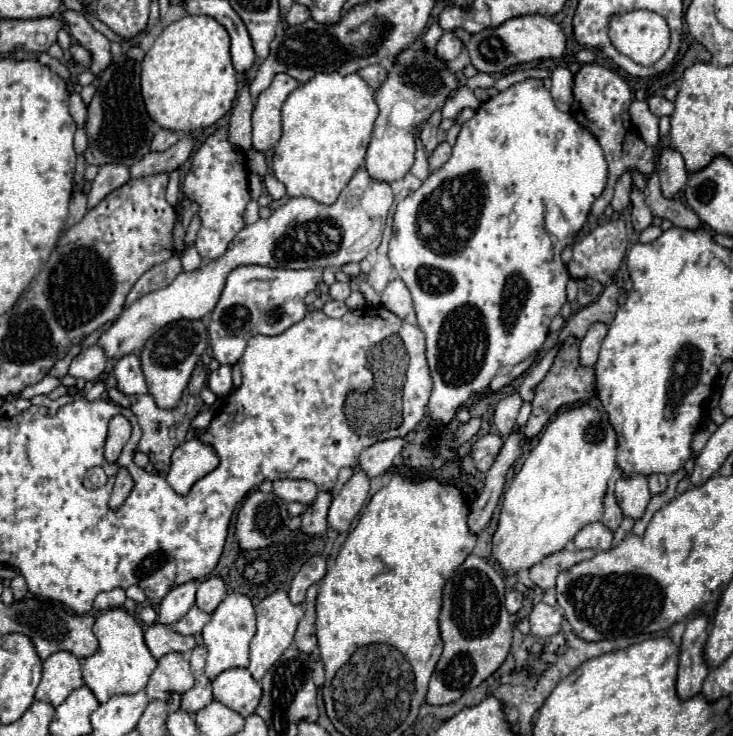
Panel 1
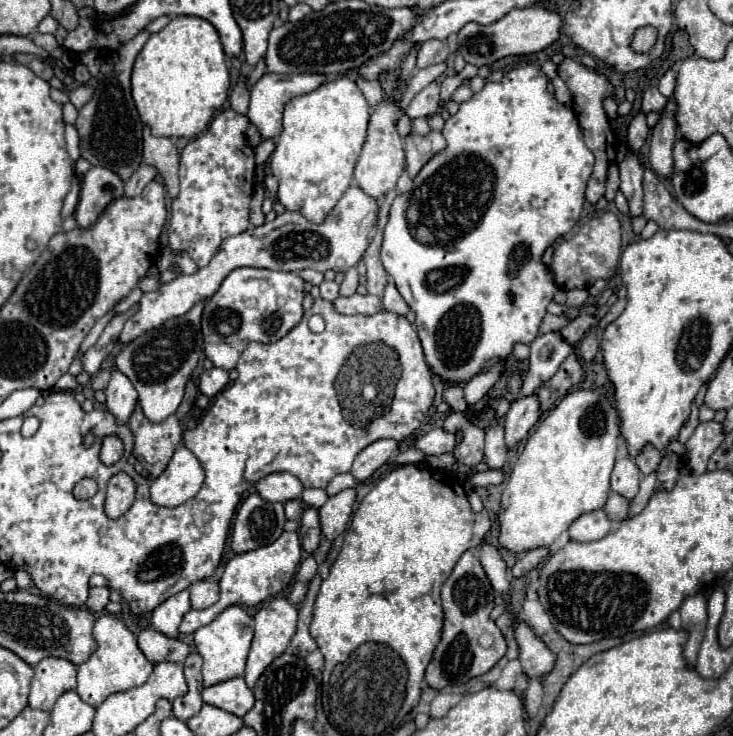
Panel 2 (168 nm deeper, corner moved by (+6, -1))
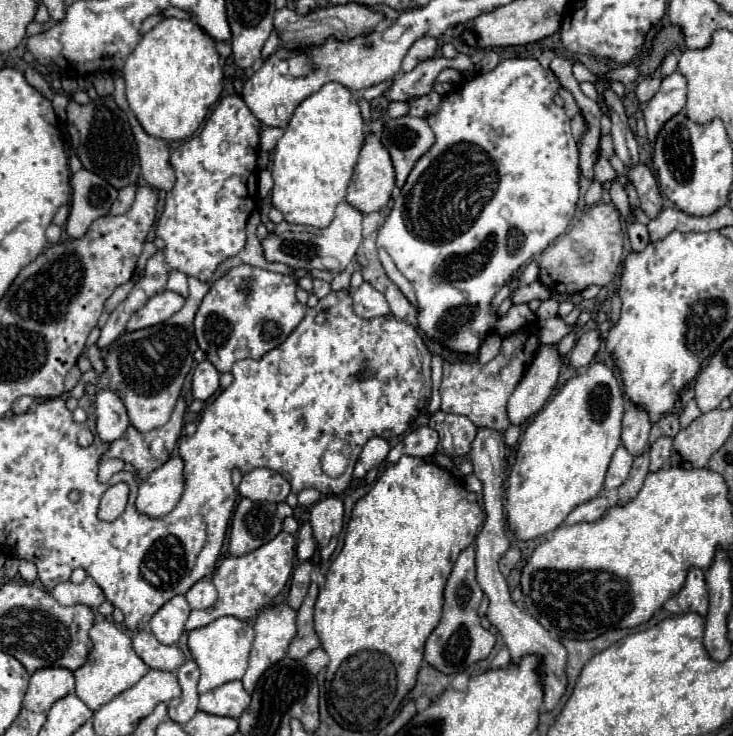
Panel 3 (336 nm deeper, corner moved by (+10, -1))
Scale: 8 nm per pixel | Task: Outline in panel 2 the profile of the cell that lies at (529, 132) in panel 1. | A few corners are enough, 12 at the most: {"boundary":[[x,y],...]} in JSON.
{"boundary":[[536,64],[378,205],[428,366],[538,336],[594,154]]}

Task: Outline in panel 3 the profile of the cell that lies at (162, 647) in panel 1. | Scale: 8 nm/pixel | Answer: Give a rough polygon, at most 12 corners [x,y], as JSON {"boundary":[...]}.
{"boundary":[[150,630],[132,638],[134,652],[156,670],[184,664],[178,646],[164,646]]}

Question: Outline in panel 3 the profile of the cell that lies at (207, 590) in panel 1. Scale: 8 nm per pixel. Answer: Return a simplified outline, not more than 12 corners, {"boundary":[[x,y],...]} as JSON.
{"boundary":[[204,578],[186,592],[192,608],[210,608],[216,588]]}

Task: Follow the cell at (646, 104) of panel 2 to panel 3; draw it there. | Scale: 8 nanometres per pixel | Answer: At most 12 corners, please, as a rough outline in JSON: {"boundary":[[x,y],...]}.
{"boundary":[[658,78],[640,80],[636,88],[640,104],[646,104],[660,88]]}

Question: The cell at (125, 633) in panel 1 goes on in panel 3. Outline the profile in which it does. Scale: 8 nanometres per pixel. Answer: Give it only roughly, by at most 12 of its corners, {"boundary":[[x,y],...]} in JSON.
{"boundary":[[110,620],[90,630],[94,648],[74,672],[90,708],[134,686],[150,668]]}

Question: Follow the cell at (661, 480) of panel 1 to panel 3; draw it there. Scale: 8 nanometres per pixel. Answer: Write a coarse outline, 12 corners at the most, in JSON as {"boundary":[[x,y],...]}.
{"boundary":[[630,406],[622,420],[622,446],[642,456],[650,420]]}

